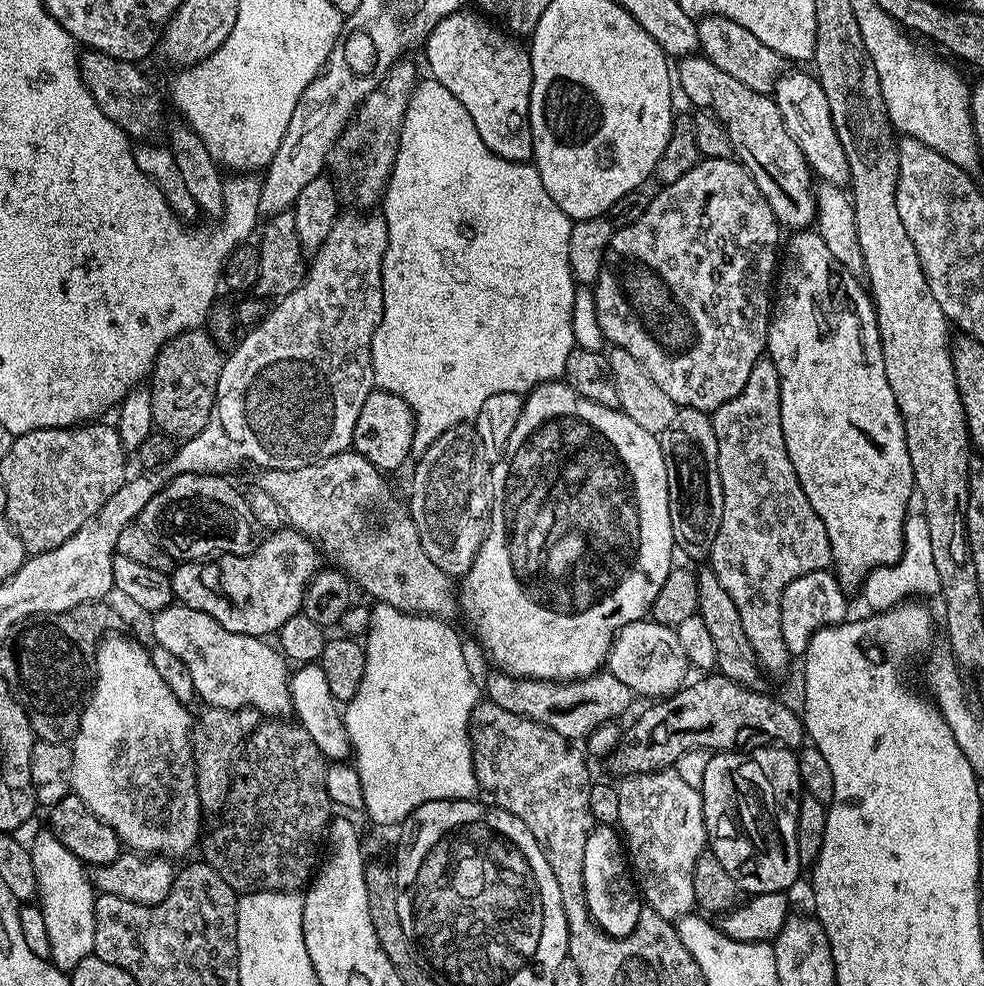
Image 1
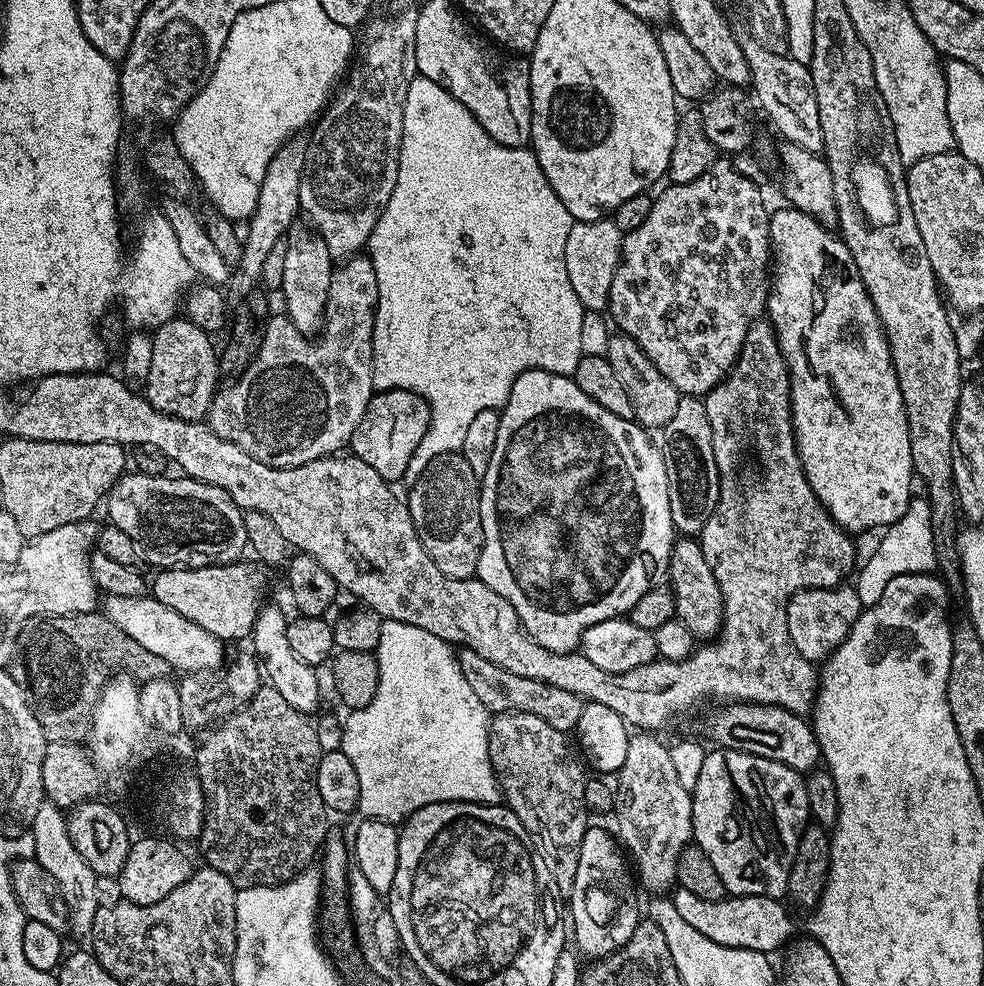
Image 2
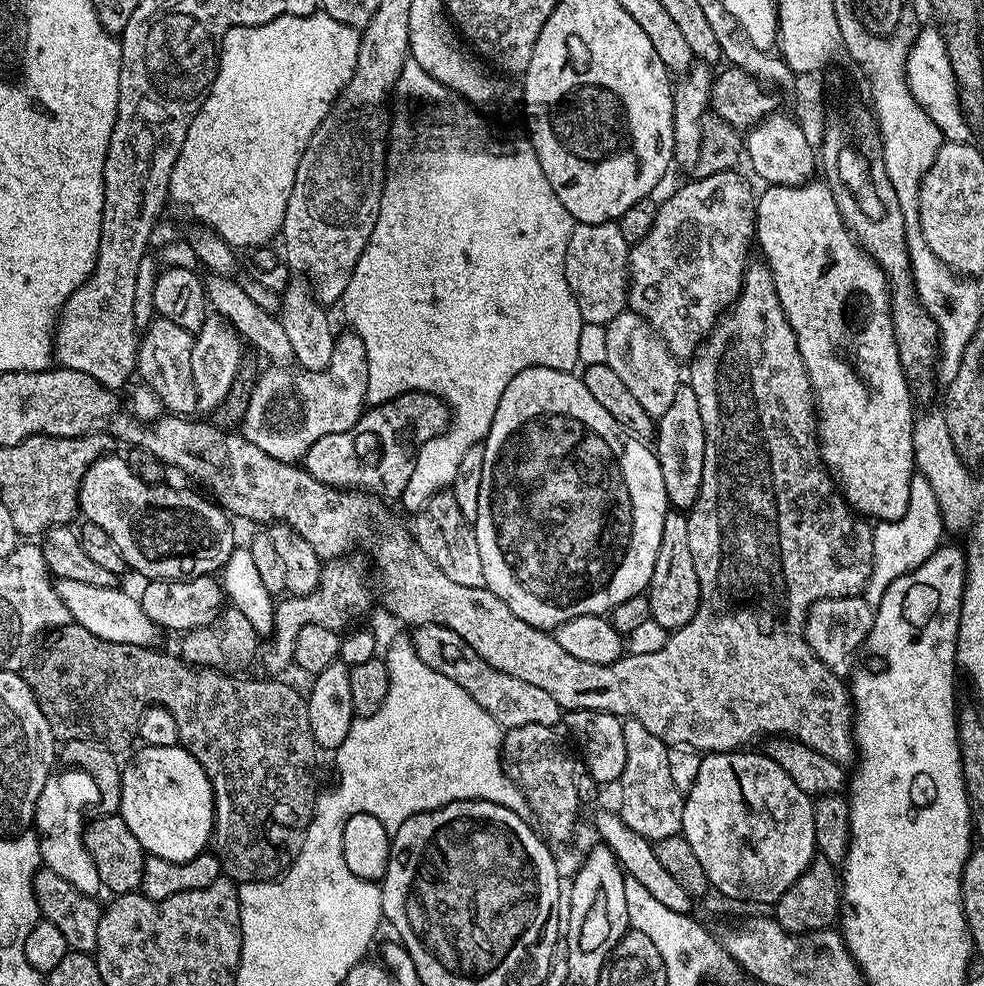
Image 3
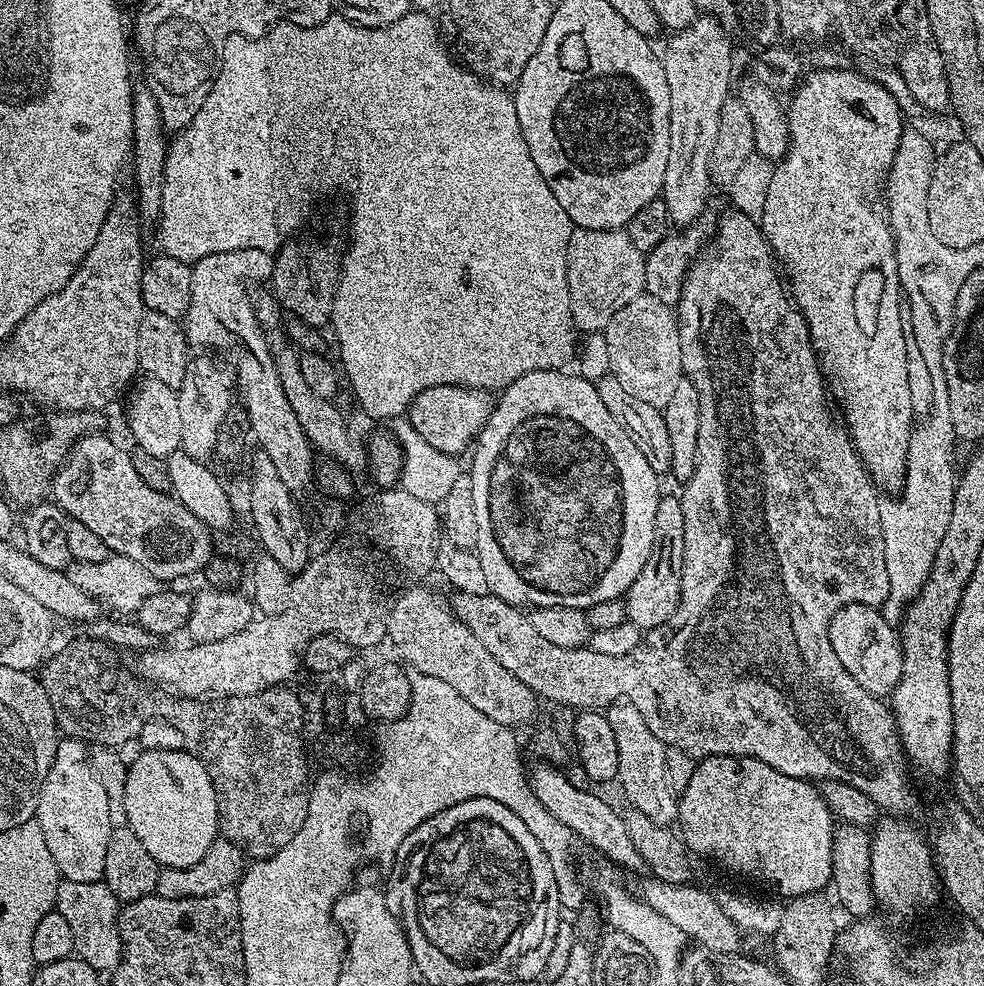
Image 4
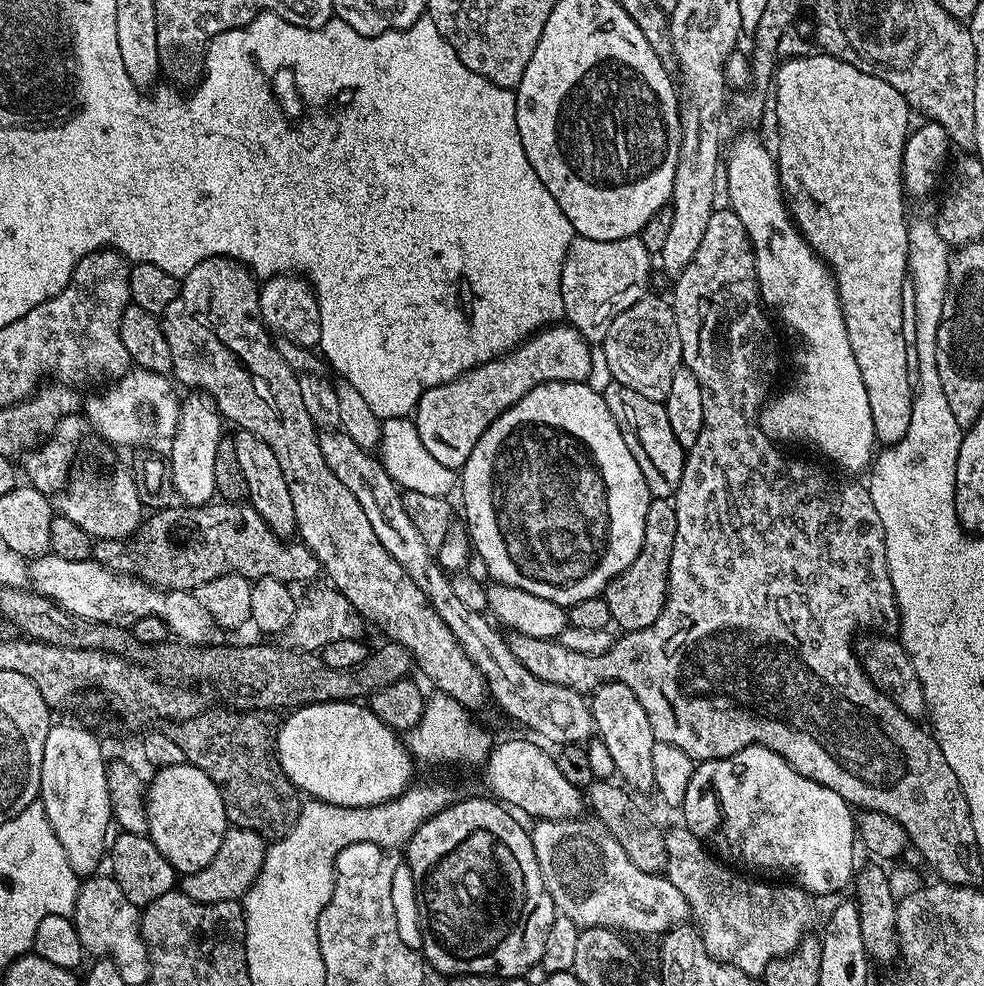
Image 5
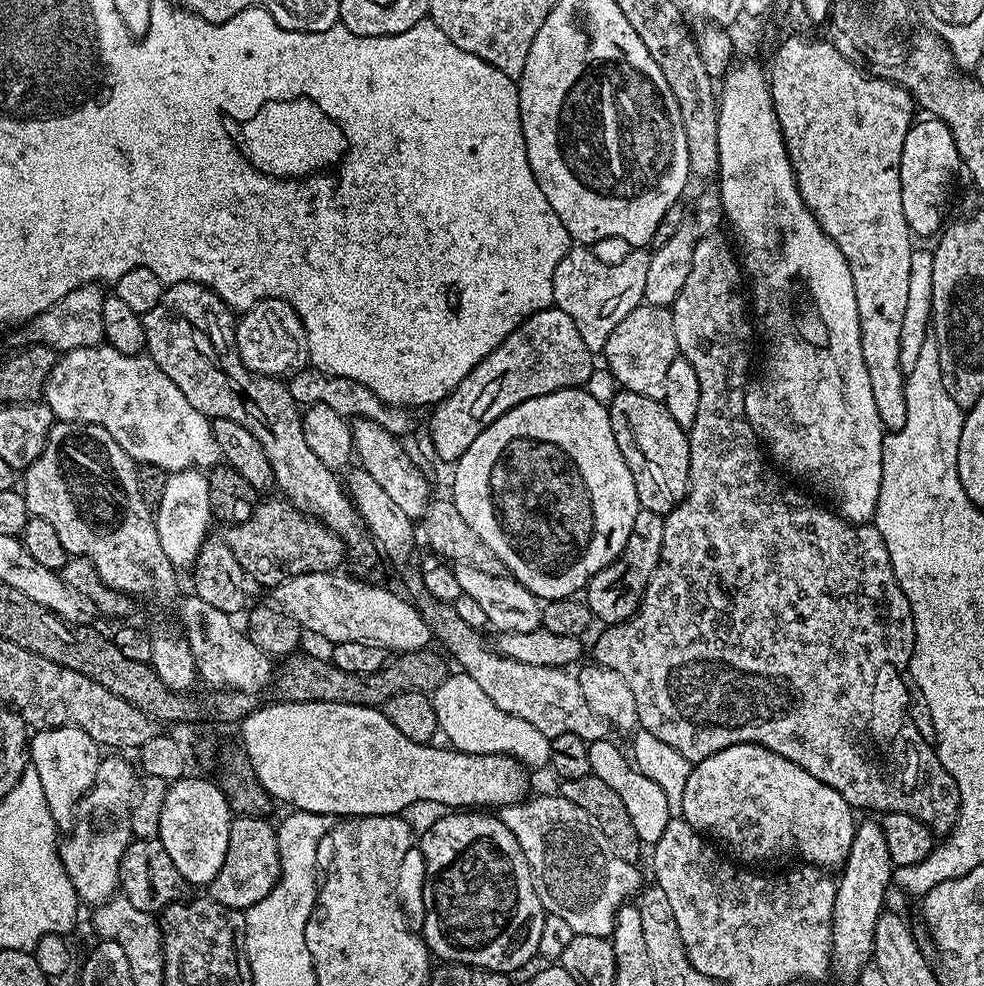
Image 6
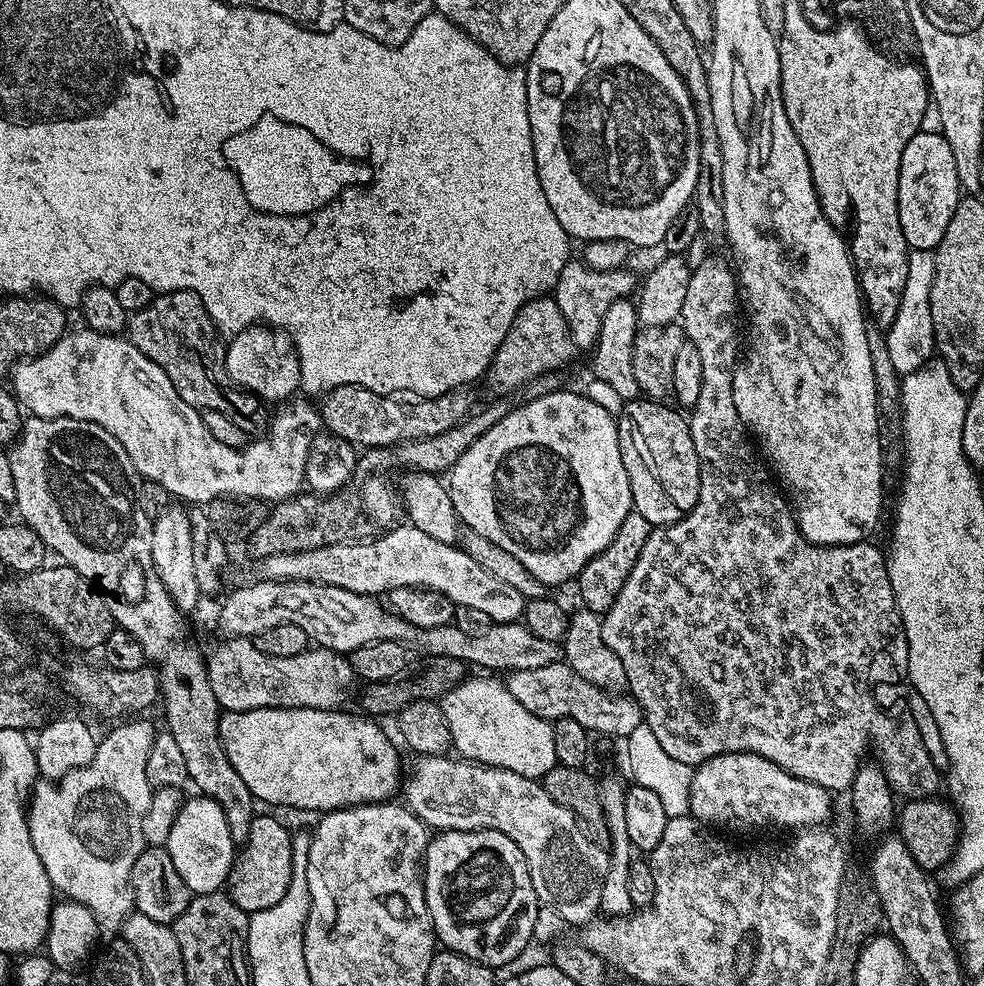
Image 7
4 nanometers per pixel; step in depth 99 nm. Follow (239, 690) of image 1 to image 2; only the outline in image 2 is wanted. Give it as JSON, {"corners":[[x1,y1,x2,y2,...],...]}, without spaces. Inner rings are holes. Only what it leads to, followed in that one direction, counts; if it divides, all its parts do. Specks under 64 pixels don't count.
{"corners":[[151,595,109,596,103,604,104,615,114,622,114,626,118,626,118,630,130,634,130,638,134,638,138,646,150,650,150,654,158,654,158,658,167,662,169,669,176,671,177,668,178,673,187,674,206,670,202,668,219,669,225,663,225,641,210,634,210,630,202,630,202,626,190,622,190,618,182,618,182,614,170,610,170,606,162,606,162,602,153,600]]}

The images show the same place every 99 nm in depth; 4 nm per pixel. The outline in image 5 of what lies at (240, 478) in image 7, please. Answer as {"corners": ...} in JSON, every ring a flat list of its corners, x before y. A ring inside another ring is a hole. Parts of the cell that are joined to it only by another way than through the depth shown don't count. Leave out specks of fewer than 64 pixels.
{"corners":[[133,367,124,373,115,382,109,386,105,392,100,392,97,396,92,396,88,401,83,401,82,412,86,417,91,431,97,432,104,440,109,440,112,444,136,444,132,446,140,446,143,440,148,440,152,436,152,424,148,421,148,415,156,412,156,432,160,436,172,438,175,434,177,420,179,418,179,410,181,401,172,393,173,381,167,375,159,372,148,372,144,368]]}

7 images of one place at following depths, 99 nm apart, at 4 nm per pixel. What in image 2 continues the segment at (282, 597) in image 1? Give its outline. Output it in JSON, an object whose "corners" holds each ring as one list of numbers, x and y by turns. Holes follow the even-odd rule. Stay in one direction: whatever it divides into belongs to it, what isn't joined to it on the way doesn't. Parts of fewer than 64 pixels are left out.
{"corners":[[233,562,231,564,206,564,203,566,193,566,190,568,165,568,157,571,156,577,150,580,150,595,153,600,162,602,162,606,170,606,170,610,175,610,177,614,182,614,182,618,190,618,202,630,210,630,219,640,231,642,251,637,255,620,259,616,264,598,264,572,263,567,255,563,244,564,245,562]]}

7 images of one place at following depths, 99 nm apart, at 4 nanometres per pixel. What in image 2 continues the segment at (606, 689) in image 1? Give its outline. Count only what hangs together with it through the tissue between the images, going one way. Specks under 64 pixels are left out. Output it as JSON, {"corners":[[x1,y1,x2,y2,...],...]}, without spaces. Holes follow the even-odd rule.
{"corners":[[461,647,458,652,460,669,466,674,466,682,470,682,470,690,478,694,478,702,486,706,489,713,525,712,542,718,542,722,550,722,554,730,565,734,571,733,582,714,585,701,570,694,568,690,558,690,558,686,550,686,546,682,538,682,534,678,518,678,518,674,510,674,510,670,502,670,494,666,494,662,486,662,482,654,474,654,474,650]]}

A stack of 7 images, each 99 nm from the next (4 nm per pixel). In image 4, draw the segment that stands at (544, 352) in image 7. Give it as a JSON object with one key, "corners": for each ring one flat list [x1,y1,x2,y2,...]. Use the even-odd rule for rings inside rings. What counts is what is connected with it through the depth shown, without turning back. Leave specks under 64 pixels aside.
{"corners":[[443,384,430,386,419,392,408,407,406,420,412,423,415,434,421,441,428,443,442,454,459,457,459,452,467,453,473,447,474,441,479,437,484,424,490,418,494,407,494,396,488,390,473,390]]}

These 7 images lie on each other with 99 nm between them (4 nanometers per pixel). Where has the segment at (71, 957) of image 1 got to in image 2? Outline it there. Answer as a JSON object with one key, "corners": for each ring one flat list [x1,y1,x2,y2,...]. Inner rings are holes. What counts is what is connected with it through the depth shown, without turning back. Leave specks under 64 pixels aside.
{"corners":[[40,803,38,814,34,814,30,831,34,838,32,856,58,885,59,899,68,913,70,932,76,936,87,937,91,933,94,914,102,903,102,897,100,897,100,888,96,885,99,884,98,878,92,873,90,866,86,866,82,854,74,850,74,842,70,842,65,813,56,804]]}

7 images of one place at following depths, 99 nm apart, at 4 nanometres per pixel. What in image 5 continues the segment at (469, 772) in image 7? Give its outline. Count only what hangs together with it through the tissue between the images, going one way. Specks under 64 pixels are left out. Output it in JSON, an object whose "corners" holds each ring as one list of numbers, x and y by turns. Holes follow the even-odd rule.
{"corners":[[577,818,574,820,538,820,531,825,530,835,532,845,534,846,534,854,538,858,538,866,542,874,542,882,546,886,546,890,550,894,550,898,554,902,557,913,559,915,570,918,581,929,585,928,610,928,619,930,621,933,628,932,656,932,655,934,663,934,676,928,678,925,685,923,689,919,690,913,686,898,682,898,682,890,678,890,678,886,674,886,668,881,667,875,647,872,646,870,638,870,638,866,634,866,634,862,630,862,630,858,626,858,626,850,622,850,622,846,618,846,618,842,614,842,614,838,606,830,606,826,602,826,599,820,595,818]]}

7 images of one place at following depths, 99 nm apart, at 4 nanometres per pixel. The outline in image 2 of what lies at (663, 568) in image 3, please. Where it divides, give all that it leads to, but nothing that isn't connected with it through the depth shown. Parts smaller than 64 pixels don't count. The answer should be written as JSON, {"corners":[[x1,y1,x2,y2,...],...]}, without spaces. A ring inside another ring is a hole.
{"corners":[[680,538,673,543,667,579,676,599,675,619,681,620,693,637,701,641,708,642,719,636,720,627,724,625,724,595,718,590,714,570,710,570,710,562,706,562,702,554,699,539]]}

